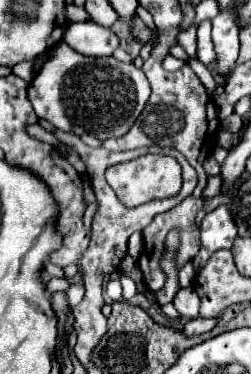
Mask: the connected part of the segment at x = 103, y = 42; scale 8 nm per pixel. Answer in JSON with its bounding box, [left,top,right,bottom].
[63,20,119,56]

